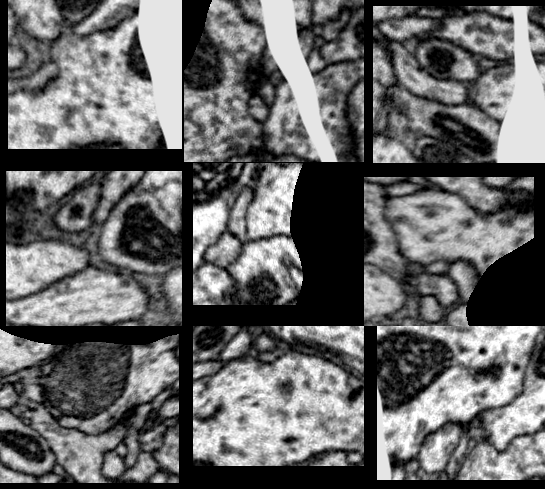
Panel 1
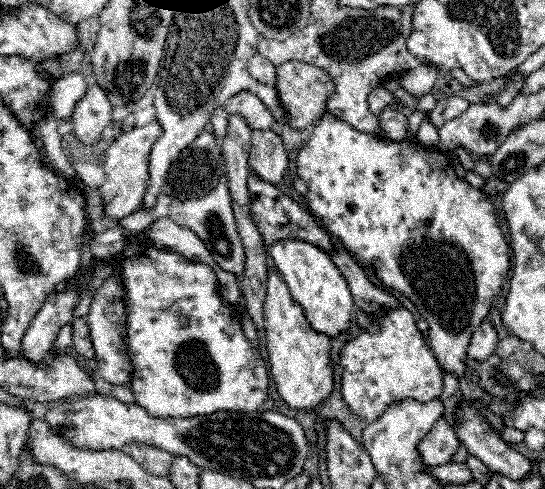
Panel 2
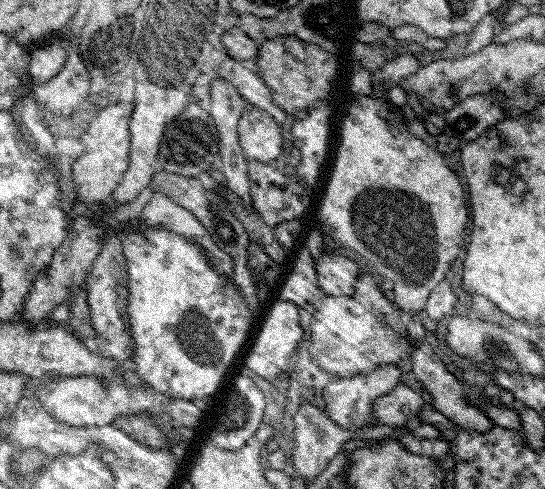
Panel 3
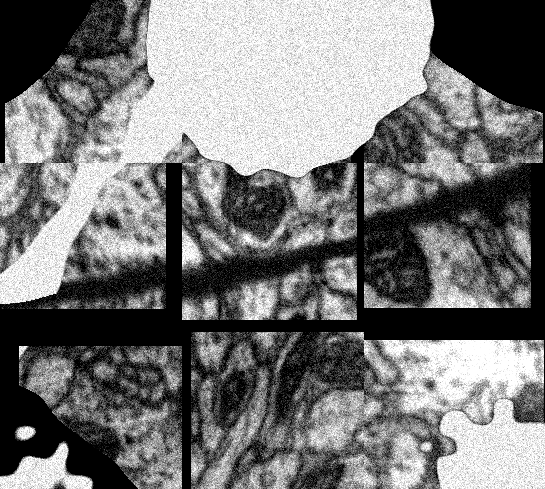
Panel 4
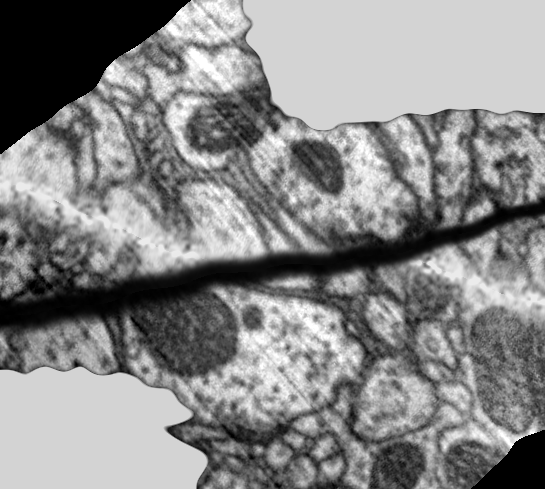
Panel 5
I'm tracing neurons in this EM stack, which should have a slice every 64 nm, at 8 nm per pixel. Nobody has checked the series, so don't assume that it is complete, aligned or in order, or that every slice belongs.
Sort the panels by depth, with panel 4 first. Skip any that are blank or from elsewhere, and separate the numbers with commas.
4, 1, 2, 3, 5

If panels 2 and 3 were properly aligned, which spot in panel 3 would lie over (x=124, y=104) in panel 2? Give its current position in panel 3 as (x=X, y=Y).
(x=106, y=78)

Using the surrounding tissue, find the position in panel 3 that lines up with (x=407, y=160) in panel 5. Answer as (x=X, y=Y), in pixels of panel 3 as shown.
(x=120, y=283)

